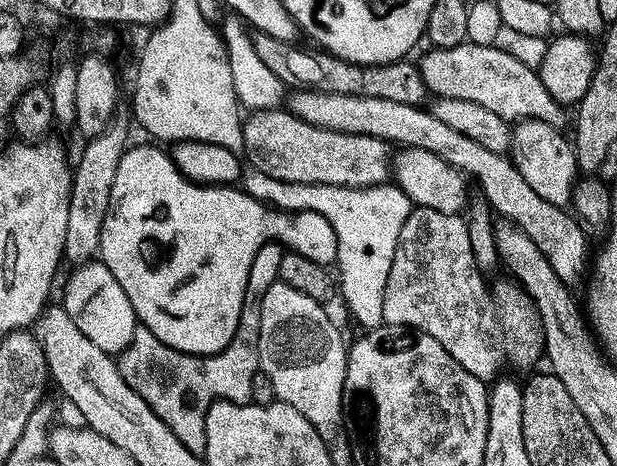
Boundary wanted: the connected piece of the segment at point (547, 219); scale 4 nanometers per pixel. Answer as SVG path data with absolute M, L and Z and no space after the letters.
M293 90L287 98L287 109L296 118L302 118L307 124L324 130L375 136L390 144L398 142L396 145L401 148L414 146L427 152L435 152L435 156L446 160L463 174L473 174L477 178L478 189L488 200L492 211L514 222L528 234L563 283L573 286L580 280L587 266L586 252L589 242L582 232L580 221L564 207L550 204L536 195L510 157L493 153L469 136L450 128L433 115L432 109L399 104L396 100L339 96L314 90Z

